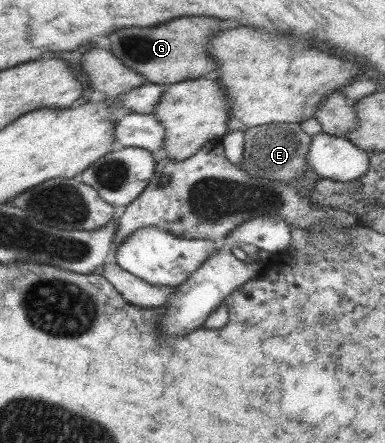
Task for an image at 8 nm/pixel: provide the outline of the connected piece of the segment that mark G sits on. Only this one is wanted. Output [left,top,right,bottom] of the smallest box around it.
[110,17,220,86]

